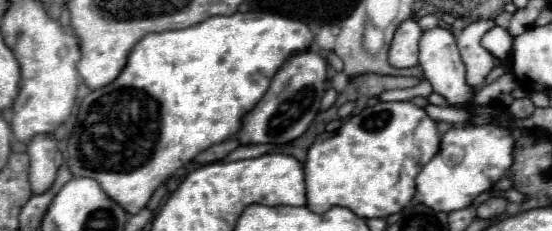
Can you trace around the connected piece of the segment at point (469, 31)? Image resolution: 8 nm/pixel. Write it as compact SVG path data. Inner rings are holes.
M481 19L481 21L467 25L457 35L457 49L467 69L467 83L475 89L483 87L485 77L495 67L495 57L491 57L491 53L487 53L487 49L483 49L481 45L483 33L487 33L495 25L497 23L493 19Z

